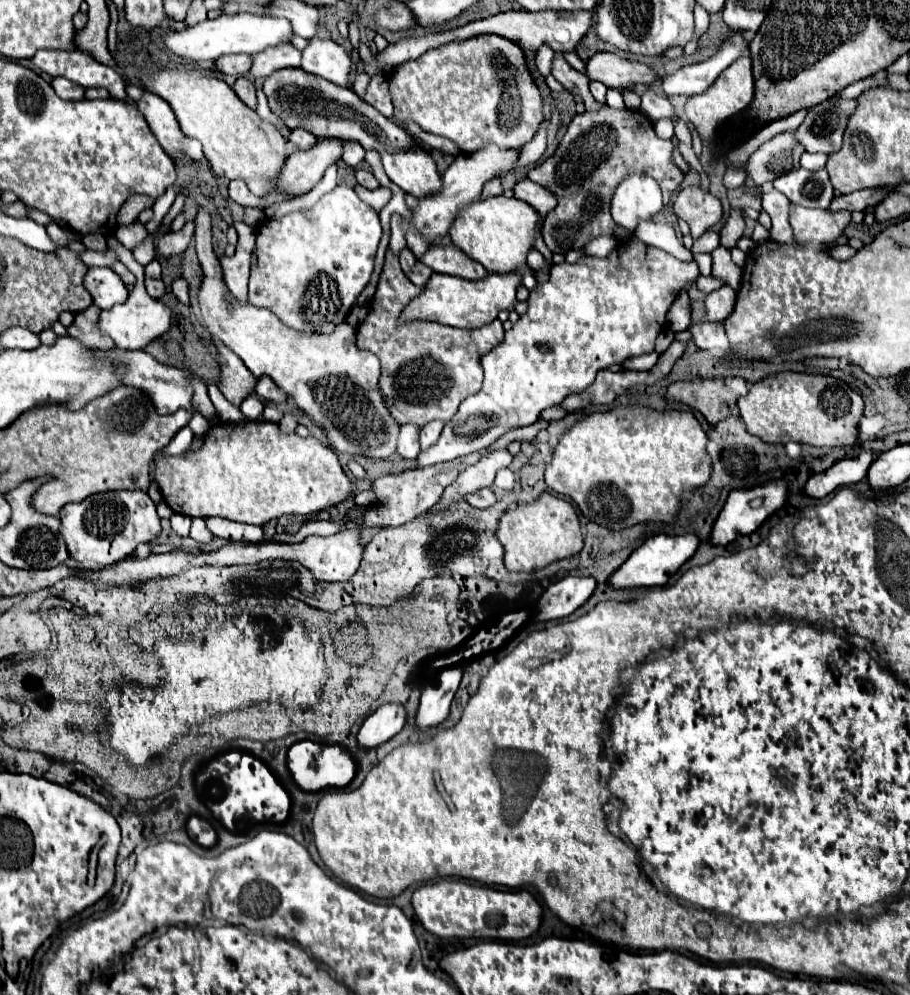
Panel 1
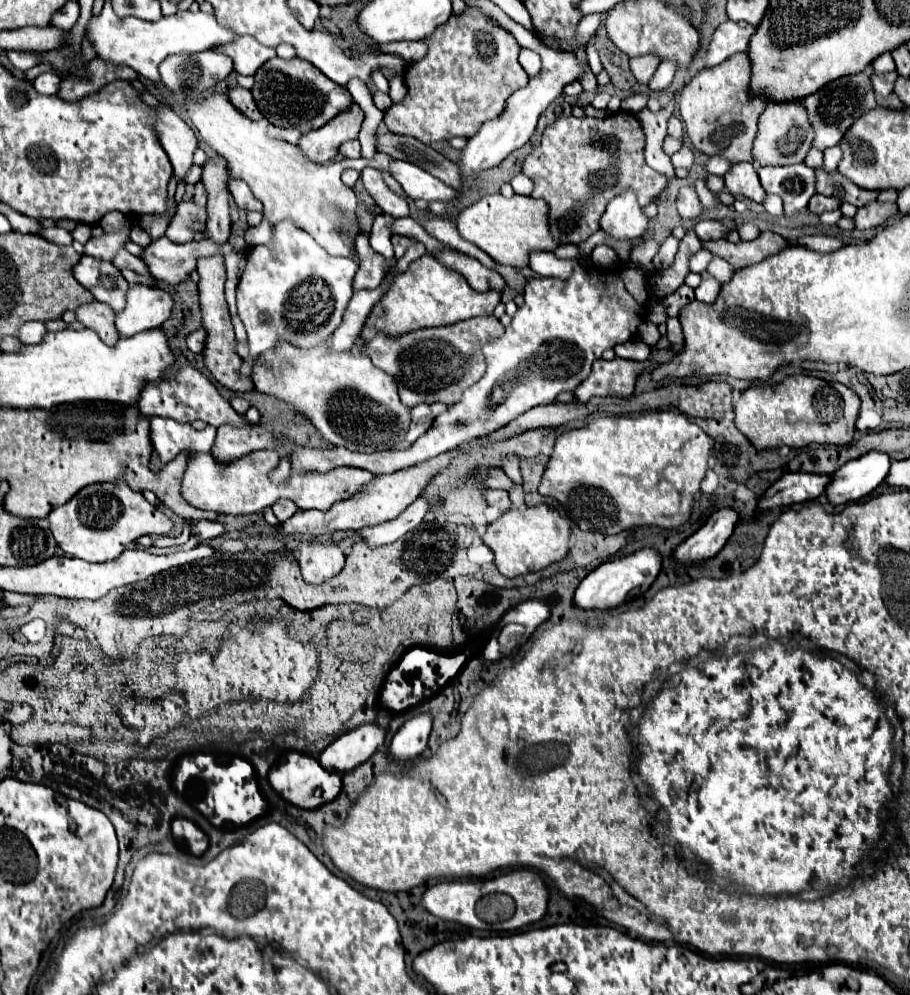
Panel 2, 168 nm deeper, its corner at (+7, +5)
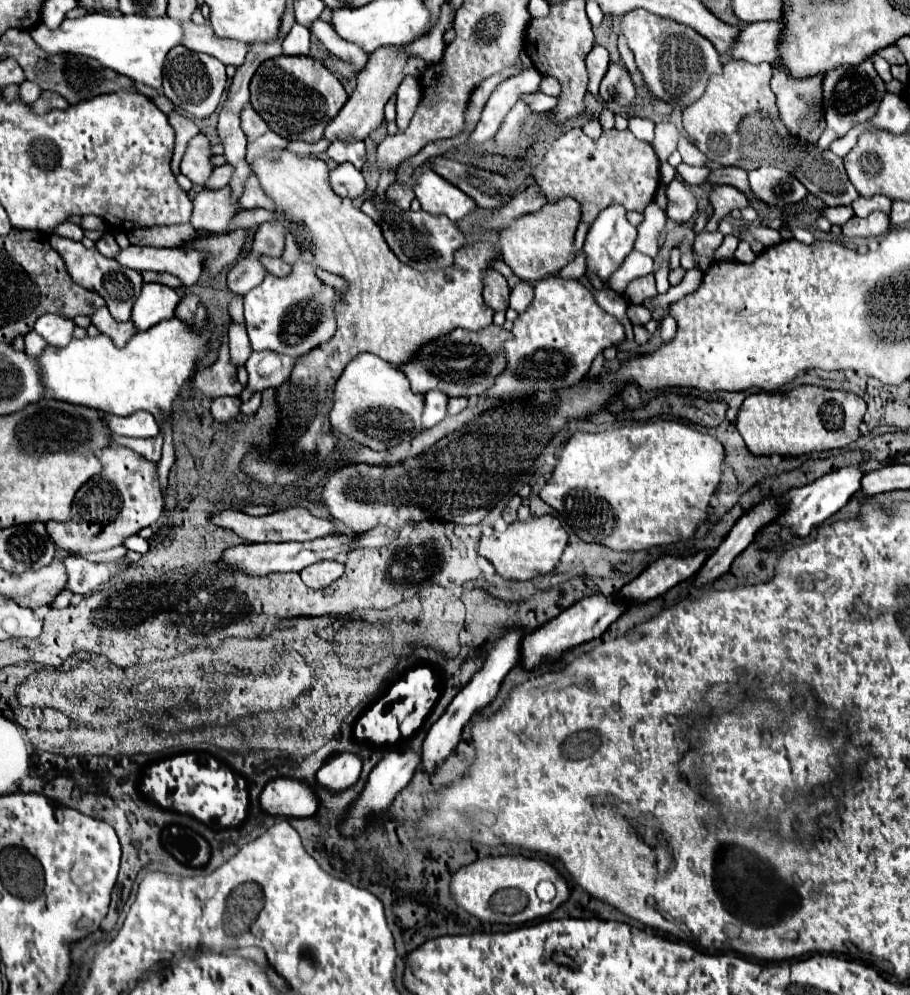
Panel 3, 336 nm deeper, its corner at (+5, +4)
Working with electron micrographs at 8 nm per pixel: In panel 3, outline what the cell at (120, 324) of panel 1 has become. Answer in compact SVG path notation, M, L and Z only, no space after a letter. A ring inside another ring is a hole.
M146 283L132 309L132 321L138 331L146 331L152 325L174 317L174 309L180 295L160 283Z

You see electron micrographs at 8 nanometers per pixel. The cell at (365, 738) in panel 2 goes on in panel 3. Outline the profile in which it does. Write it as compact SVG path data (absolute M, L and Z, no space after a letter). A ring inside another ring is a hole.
M340 753L316 773L316 783L328 789L330 793L342 793L358 781L360 771L362 771L362 761L358 755Z

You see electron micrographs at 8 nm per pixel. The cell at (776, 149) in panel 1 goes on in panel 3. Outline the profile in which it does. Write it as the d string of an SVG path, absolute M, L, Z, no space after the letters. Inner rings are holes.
M774 65L774 75L770 81L770 87L778 97L778 109L784 125L790 129L792 135L798 135L800 139L810 143L816 143L820 133L826 129L824 107L822 107L822 83L824 83L824 75L810 79L794 79L786 75L786 71L782 71L782 67L778 65Z

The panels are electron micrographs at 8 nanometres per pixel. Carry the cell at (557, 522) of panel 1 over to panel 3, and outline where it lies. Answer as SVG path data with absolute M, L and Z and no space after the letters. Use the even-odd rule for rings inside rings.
M542 515L530 521L514 521L504 533L492 533L490 537L482 537L478 553L488 559L494 565L496 573L504 579L526 581L550 573L558 565L566 543L568 535L562 529L560 521L552 515Z

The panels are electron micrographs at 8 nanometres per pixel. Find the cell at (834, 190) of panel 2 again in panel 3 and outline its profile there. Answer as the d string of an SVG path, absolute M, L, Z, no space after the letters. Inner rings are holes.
M730 59L724 65L722 75L712 75L704 95L682 111L682 125L688 139L702 153L706 153L712 163L722 167L740 167L744 171L772 165L790 171L790 175L794 175L808 189L808 193L826 205L850 205L858 197L858 191L844 171L844 161L832 151L822 151L820 157L816 143L804 143L786 131L778 115L776 95L768 85L770 77L770 63L752 65Z

